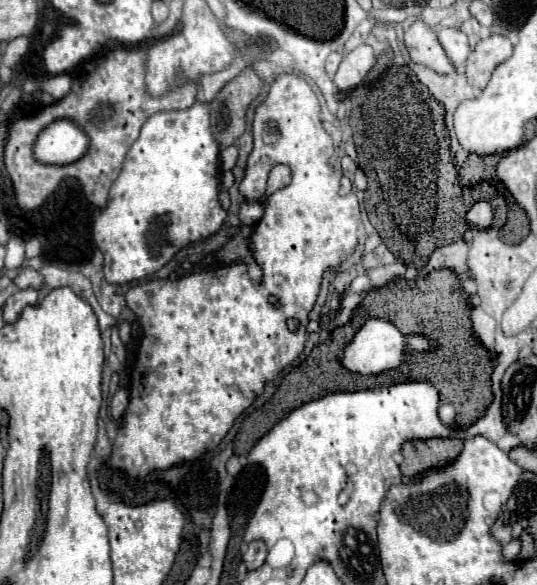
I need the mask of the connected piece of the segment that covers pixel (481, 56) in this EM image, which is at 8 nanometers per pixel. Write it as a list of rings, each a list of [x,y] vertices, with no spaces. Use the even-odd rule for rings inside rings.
[[[492,34],[490,38],[482,40],[468,58],[468,66],[466,66],[468,82],[482,90],[488,84],[494,68],[500,62],[508,60],[510,56],[512,56],[512,44],[506,36]]]

